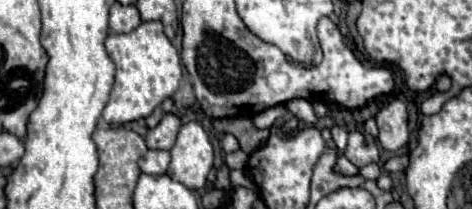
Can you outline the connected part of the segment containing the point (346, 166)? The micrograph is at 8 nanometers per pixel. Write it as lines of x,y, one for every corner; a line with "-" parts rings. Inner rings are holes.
340,155
334,170
343,175
353,176
359,173
359,169
353,165
344,155

